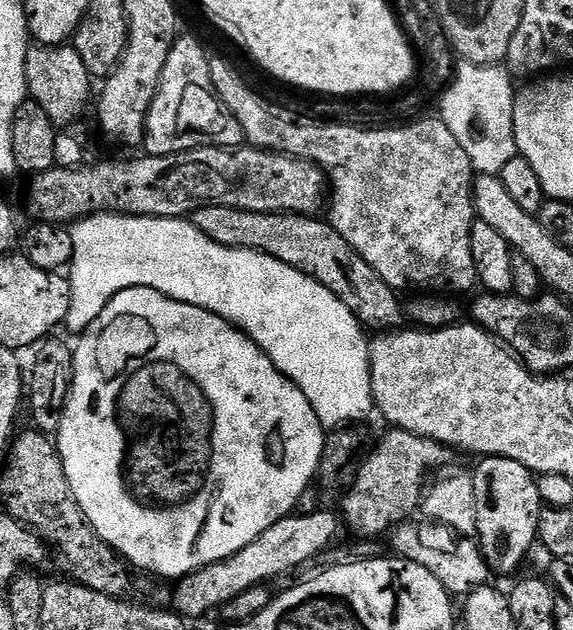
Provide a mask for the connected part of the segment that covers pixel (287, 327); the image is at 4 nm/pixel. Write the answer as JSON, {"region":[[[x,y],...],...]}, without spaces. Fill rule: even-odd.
{"region":[[[98,214],[95,216],[86,216],[85,219],[76,221],[76,223],[72,225],[71,231],[73,233],[73,262],[67,269],[67,279],[69,289],[71,290],[71,306],[65,315],[64,327],[66,329],[70,328],[74,334],[80,334],[89,328],[91,322],[95,322],[95,318],[99,318],[99,314],[103,314],[107,302],[111,302],[111,298],[115,298],[115,294],[119,294],[128,288],[150,288],[151,290],[159,290],[164,296],[169,296],[172,300],[187,302],[191,306],[199,306],[200,308],[207,309],[211,314],[223,318],[228,324],[235,325],[236,328],[241,329],[246,336],[251,337],[267,354],[267,358],[271,358],[273,365],[275,365],[292,384],[299,386],[299,390],[303,390],[307,402],[311,402],[315,414],[319,418],[322,428],[326,430],[336,430],[342,426],[353,426],[358,423],[356,420],[361,420],[369,411],[371,413],[374,411],[375,405],[373,402],[373,391],[371,390],[371,370],[369,369],[369,340],[367,339],[366,329],[355,318],[355,314],[351,314],[351,310],[347,310],[347,306],[343,306],[343,302],[339,302],[339,298],[335,298],[335,294],[331,294],[331,290],[327,290],[327,286],[315,282],[307,274],[303,274],[299,270],[295,270],[291,266],[287,266],[283,262],[279,262],[275,258],[271,258],[262,252],[247,250],[246,248],[219,246],[219,242],[211,242],[211,238],[207,238],[207,234],[200,232],[197,227],[185,218]]]}

